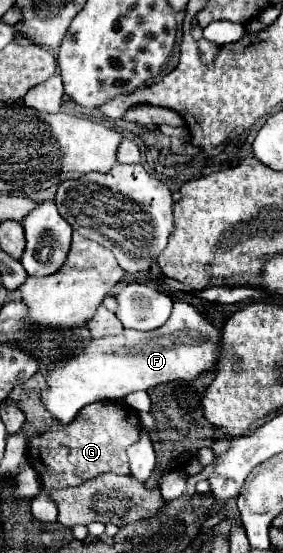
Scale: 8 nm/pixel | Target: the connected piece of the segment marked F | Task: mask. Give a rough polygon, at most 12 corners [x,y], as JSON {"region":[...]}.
{"region":[[174,302],[158,330],[92,338],[46,370],[40,400],[68,426],[86,404],[220,360],[220,330]]}

